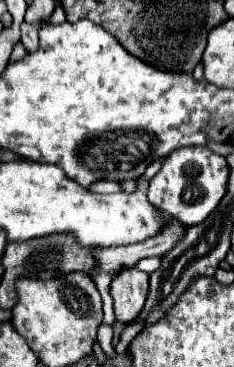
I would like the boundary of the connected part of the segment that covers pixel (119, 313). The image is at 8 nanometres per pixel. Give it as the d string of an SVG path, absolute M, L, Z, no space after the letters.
M129 268L129 272L121 272L121 276L113 280L111 296L115 302L115 316L119 322L133 322L139 316L139 312L143 310L145 298L147 298L147 290L149 290L149 274L137 268Z

